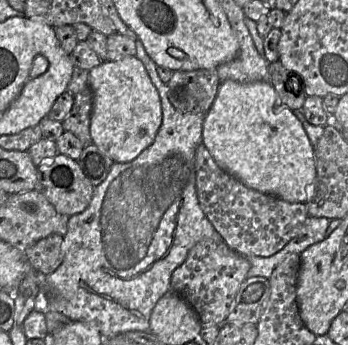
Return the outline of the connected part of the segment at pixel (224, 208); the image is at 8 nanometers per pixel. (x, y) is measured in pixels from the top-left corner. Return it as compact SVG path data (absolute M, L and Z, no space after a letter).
M204 144L195 152L196 192L201 209L225 243L243 256L270 257L280 251L297 233L297 226L309 216L305 203L290 203L243 185L222 170Z

